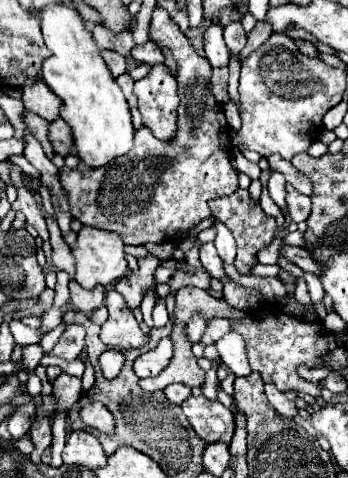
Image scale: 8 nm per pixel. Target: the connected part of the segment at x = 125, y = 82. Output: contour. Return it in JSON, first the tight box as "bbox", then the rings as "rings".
{"bbox":[116,74,136,108],"rings":[[[122,74],[122,76],[116,78],[116,82],[118,82],[118,86],[122,88],[128,104],[134,108],[134,106],[136,106],[136,94],[134,94],[134,90],[132,90],[132,88],[134,88],[134,80],[132,80],[128,74]]]}

